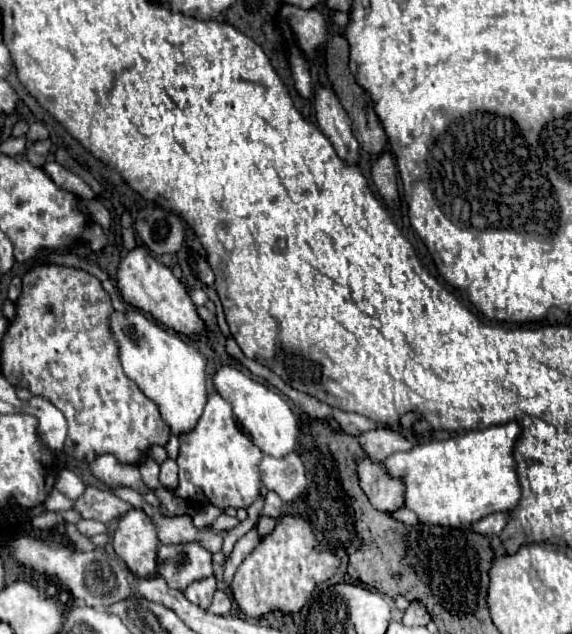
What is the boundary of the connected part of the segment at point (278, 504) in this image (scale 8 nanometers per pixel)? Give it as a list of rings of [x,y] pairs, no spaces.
[[[272,491],[264,497],[264,507],[262,513],[264,517],[272,517],[272,519],[280,519],[284,515],[284,503],[282,499],[278,499],[278,495],[274,495]]]

